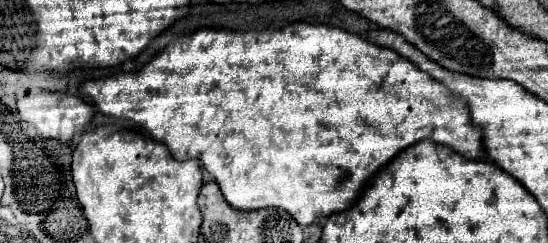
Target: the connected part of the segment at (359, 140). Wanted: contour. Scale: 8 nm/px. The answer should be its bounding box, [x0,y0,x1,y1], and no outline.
[80,22,488,226]

